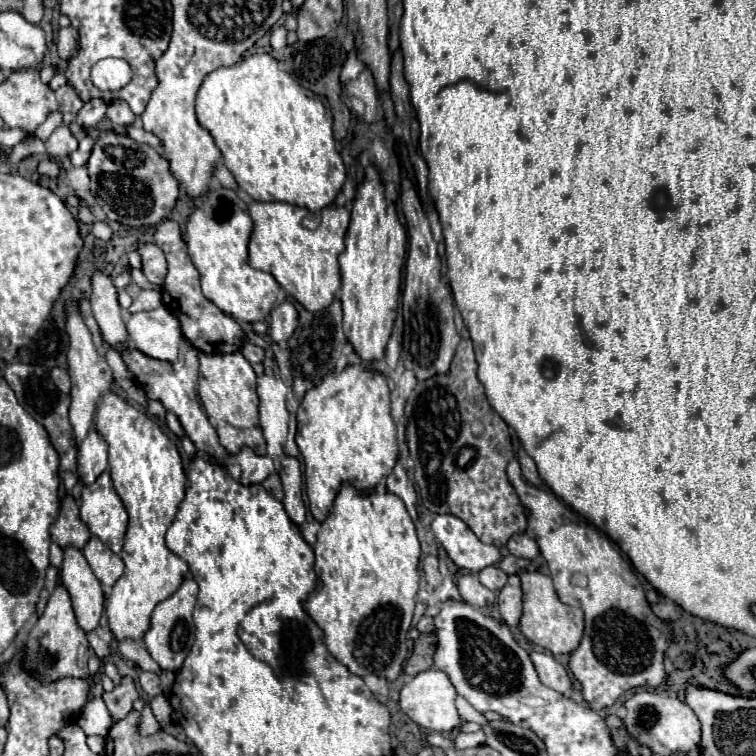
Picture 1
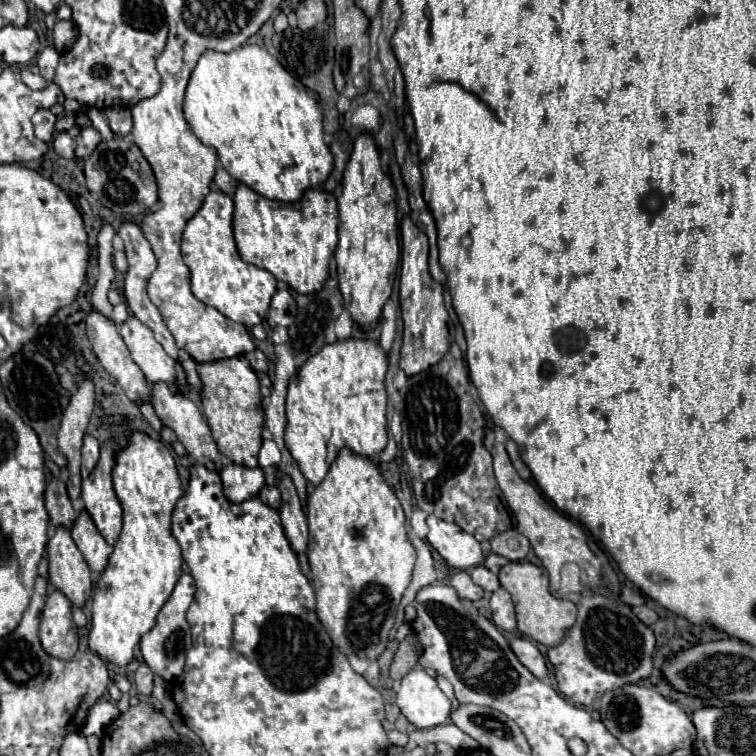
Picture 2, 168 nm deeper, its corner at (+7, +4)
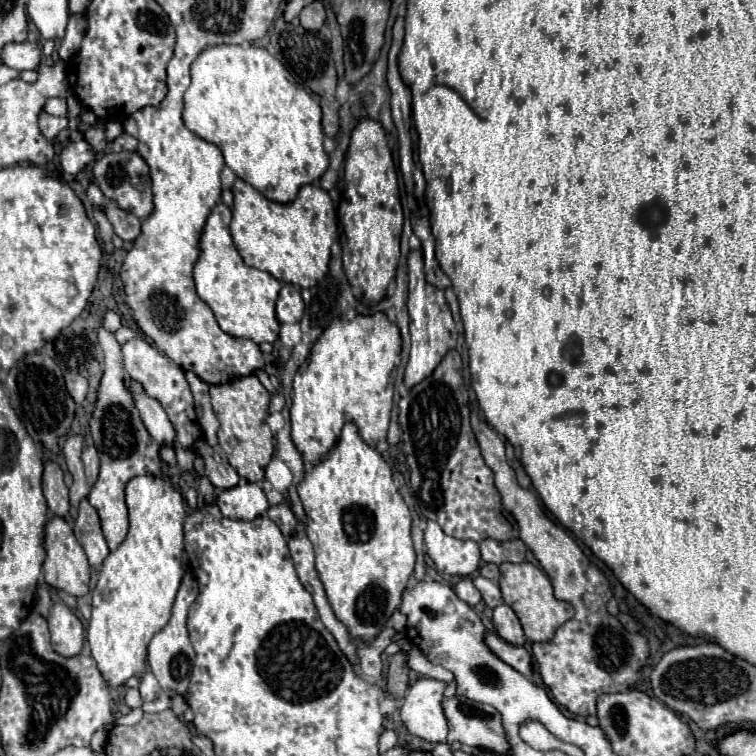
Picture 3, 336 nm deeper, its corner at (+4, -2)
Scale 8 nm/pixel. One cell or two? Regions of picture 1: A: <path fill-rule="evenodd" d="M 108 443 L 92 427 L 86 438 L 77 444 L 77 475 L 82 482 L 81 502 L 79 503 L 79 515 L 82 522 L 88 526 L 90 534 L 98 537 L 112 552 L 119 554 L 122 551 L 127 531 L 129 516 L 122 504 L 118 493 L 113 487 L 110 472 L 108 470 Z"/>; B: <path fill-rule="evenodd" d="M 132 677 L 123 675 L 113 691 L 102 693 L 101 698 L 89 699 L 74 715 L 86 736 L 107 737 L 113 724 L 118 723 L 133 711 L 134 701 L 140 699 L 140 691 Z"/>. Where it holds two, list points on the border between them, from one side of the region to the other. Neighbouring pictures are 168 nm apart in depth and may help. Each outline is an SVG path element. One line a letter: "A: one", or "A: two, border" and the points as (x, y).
A: two, border (107, 469), (92, 482), (83, 486)
B: two, border (100, 698), (107, 708), (112, 724)

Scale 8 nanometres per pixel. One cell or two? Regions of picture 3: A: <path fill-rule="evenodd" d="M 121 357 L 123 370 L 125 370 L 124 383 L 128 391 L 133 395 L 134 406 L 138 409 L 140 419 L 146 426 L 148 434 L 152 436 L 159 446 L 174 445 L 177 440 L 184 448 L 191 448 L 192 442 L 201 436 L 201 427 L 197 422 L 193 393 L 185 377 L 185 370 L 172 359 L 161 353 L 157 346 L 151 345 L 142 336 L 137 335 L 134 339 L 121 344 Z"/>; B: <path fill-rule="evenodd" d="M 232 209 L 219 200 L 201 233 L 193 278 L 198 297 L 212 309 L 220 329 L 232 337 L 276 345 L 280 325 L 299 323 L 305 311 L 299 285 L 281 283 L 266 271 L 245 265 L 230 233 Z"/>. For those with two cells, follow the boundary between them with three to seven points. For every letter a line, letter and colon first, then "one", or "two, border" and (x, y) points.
A: two, border (126, 375), (134, 378), (140, 384), (140, 387), (159, 403), (176, 433), (176, 439)
B: two, border (282, 284), (274, 305), (275, 319), (280, 324)

